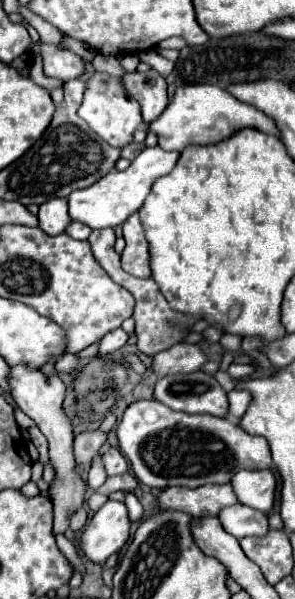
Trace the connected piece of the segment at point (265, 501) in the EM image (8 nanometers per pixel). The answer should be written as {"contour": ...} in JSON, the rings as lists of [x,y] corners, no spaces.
{"contour":[[[271,469],[265,471],[237,471],[231,479],[239,501],[251,509],[269,513],[275,501],[277,479]]]}

